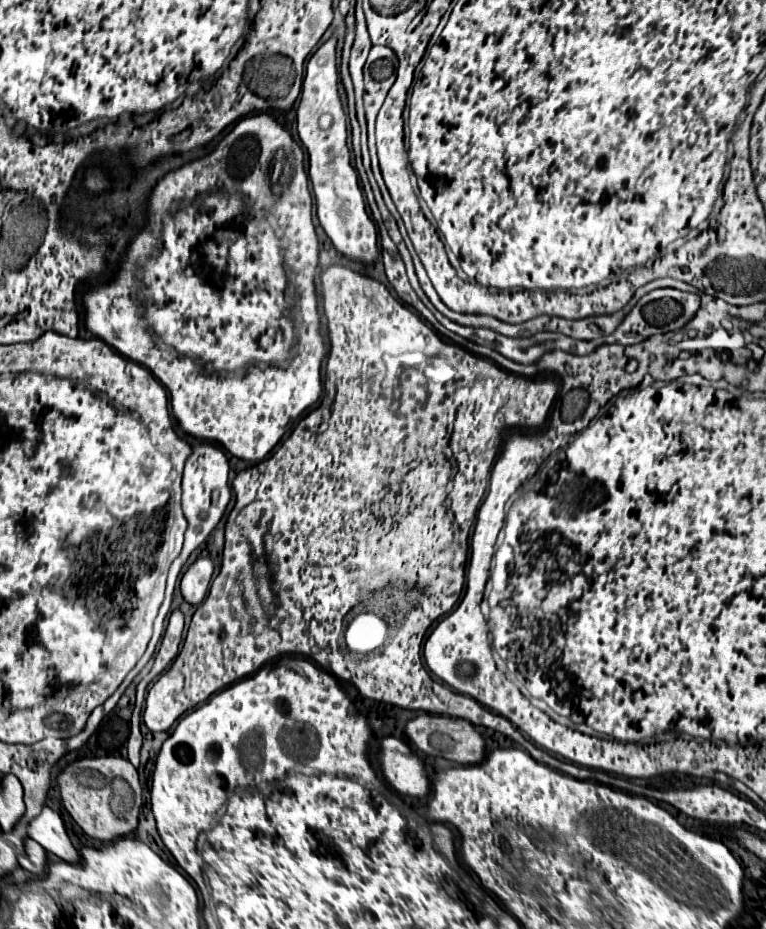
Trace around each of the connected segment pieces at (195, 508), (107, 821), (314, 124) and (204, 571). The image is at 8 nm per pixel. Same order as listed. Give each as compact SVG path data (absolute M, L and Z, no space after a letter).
M199 443L193 447L193 453L191 457L187 459L185 463L185 471L183 471L183 513L185 513L185 519L189 521L189 527L185 531L185 543L183 543L183 551L181 555L173 561L171 569L169 569L165 598L162 605L159 608L157 617L153 624L153 635L147 646L147 649L140 661L135 667L127 674L127 677L123 680L123 683L118 687L117 691L105 701L102 705L105 714L109 714L117 705L120 697L125 692L127 687L133 682L133 679L140 673L145 667L148 661L153 657L156 648L165 632L165 619L171 612L171 604L173 601L174 590L179 579L179 573L181 573L181 567L185 565L185 561L189 559L189 555L209 537L209 533L217 527L217 523L221 521L229 501L231 501L231 487L229 487L229 479L227 475L230 472L230 464L227 461L227 455L224 450L219 449L216 445L209 445L209 443Z
M97 757L69 763L57 777L61 799L75 823L87 837L99 841L113 841L129 837L137 829L141 811L141 783L137 769L121 757Z
M331 37L319 45L319 49L309 57L305 79L301 87L299 107L297 107L297 131L299 139L309 153L309 179L315 193L317 219L325 235L331 239L337 253L349 261L371 265L377 261L377 229L371 221L361 187L357 183L357 173L349 163L347 149L347 117L339 99L339 72L335 61L337 39Z
M199 557L181 579L181 595L189 605L199 605L205 599L213 575L213 563L209 557Z

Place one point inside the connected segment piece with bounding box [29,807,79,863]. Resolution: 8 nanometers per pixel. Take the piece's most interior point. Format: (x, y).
(48, 830)

